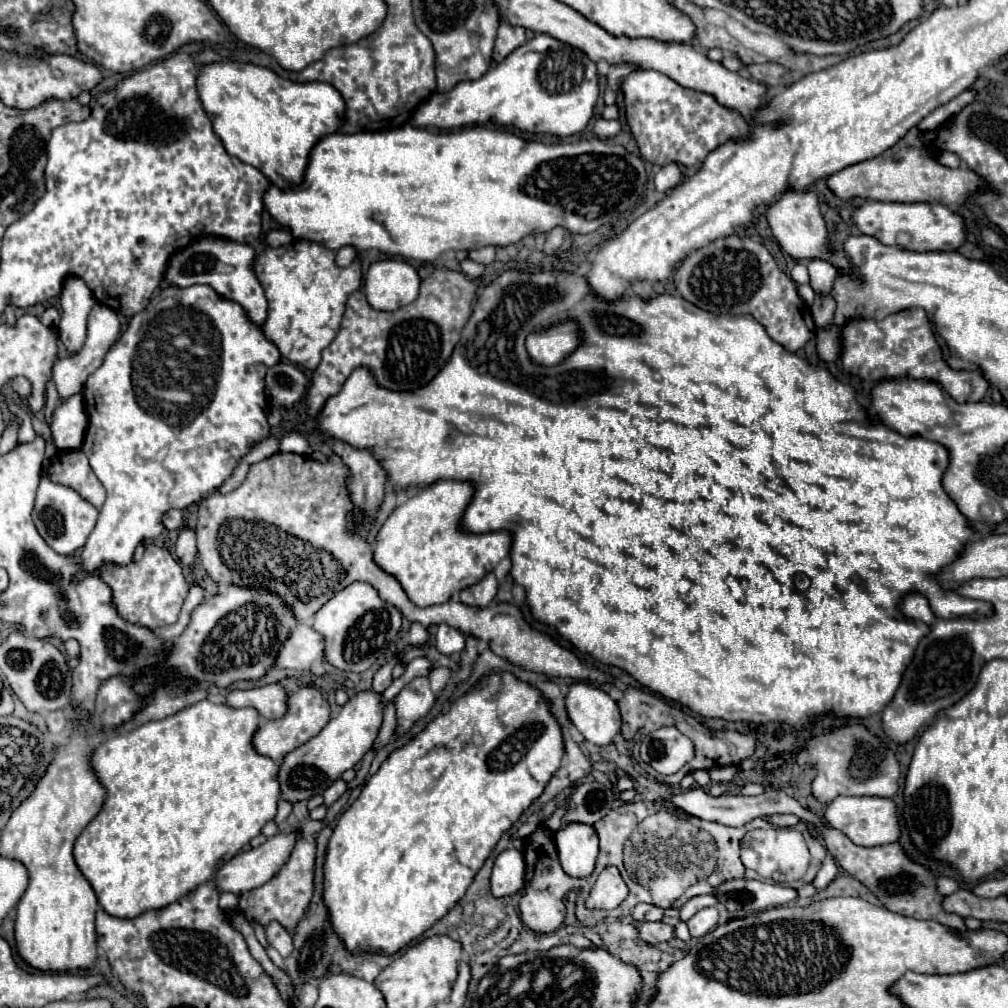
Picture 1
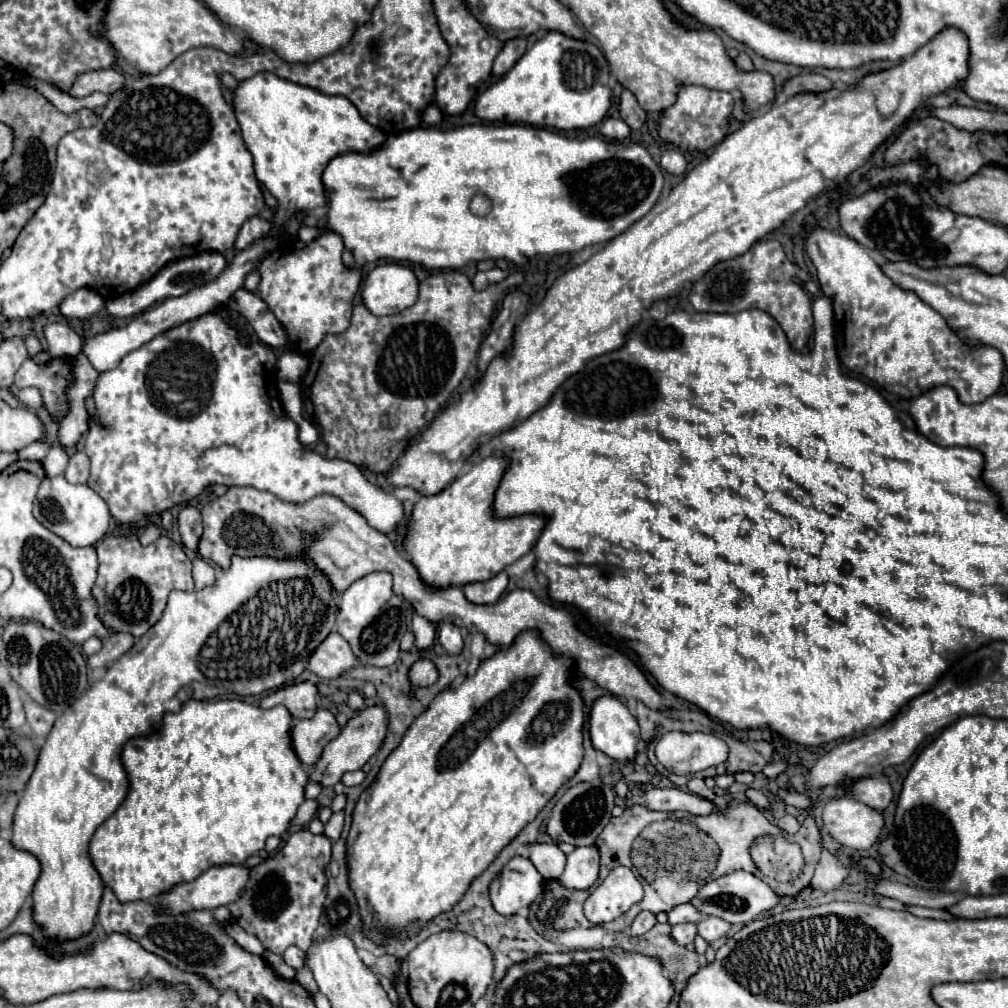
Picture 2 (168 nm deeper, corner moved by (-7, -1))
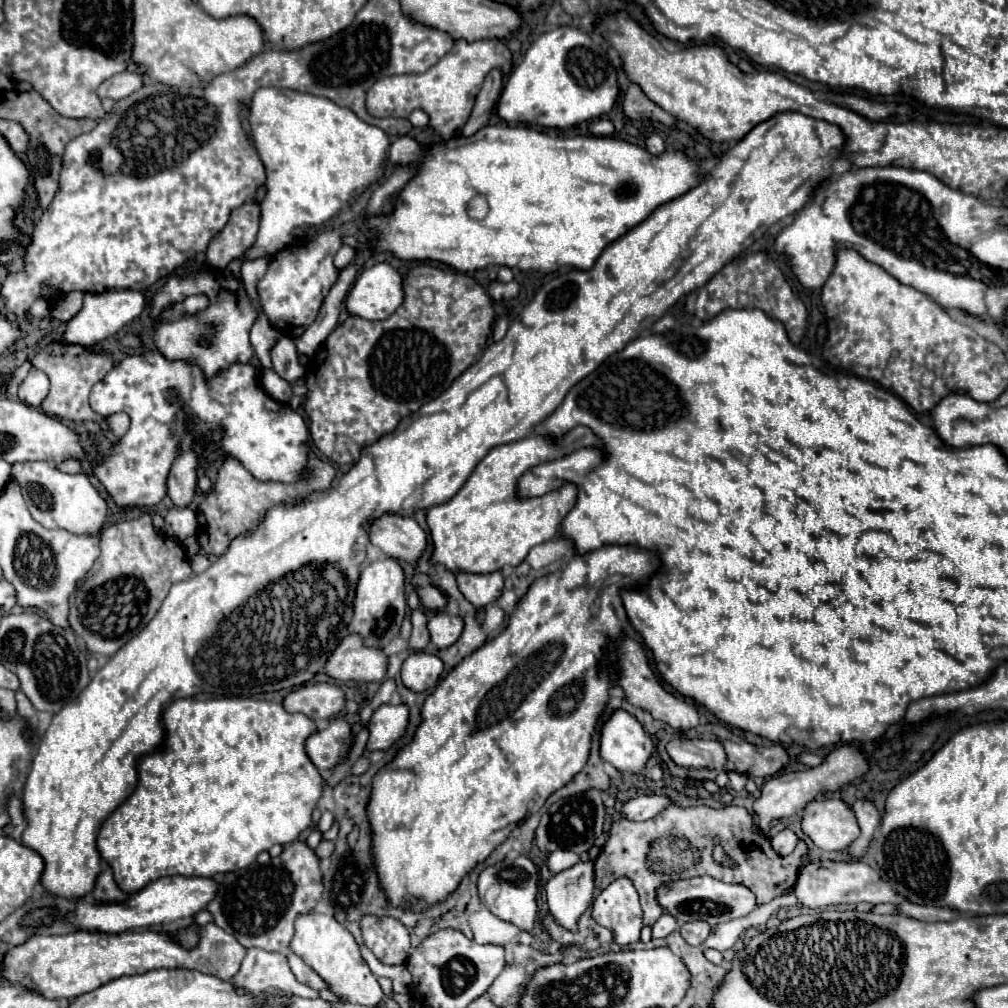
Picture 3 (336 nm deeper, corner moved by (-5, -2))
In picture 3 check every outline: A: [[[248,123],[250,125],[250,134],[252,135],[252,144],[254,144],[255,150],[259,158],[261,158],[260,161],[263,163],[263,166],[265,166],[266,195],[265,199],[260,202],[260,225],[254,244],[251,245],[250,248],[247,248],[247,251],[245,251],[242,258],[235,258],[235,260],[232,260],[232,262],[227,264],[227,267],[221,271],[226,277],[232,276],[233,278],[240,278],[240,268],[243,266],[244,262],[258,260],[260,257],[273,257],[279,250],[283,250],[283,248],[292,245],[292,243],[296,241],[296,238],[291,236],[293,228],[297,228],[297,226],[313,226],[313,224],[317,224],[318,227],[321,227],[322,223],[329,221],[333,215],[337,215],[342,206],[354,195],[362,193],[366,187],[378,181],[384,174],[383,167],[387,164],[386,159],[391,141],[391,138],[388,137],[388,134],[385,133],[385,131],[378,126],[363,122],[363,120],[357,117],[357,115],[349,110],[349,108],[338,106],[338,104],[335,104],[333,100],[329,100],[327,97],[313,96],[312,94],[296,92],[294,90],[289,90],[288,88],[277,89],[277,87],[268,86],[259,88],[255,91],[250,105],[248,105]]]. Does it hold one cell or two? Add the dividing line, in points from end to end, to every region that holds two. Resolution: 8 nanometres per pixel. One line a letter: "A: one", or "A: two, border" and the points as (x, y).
A: one

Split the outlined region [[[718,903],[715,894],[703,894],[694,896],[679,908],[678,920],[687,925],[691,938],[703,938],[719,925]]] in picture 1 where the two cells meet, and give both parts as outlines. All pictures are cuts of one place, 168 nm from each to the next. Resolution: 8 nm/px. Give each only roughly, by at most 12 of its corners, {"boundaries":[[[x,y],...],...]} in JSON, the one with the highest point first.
{"boundaries":[[[715,894],[694,896],[679,908],[686,923],[702,908],[717,907]],[[717,907],[702,908],[686,921],[691,938],[719,925]]]}

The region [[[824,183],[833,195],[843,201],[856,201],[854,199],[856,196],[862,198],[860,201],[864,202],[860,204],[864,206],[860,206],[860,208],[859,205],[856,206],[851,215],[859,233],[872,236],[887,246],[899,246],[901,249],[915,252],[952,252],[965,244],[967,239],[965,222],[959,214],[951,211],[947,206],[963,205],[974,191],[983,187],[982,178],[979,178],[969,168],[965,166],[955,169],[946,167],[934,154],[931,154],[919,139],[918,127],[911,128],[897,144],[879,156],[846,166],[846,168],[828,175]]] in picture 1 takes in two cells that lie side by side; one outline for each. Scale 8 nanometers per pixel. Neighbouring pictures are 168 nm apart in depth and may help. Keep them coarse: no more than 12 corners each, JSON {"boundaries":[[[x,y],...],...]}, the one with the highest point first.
{"boundaries":[[[911,128],[824,183],[843,201],[963,205],[983,187]],[[864,201],[857,231],[915,252],[965,244],[963,218],[939,202]]]}

